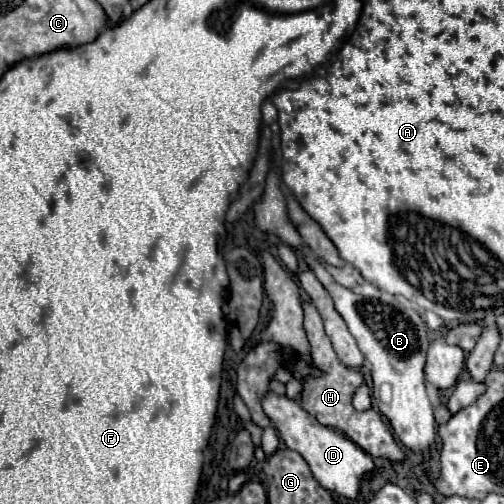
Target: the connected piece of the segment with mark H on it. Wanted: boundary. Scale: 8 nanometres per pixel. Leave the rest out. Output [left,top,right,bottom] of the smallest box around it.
[301,301,407,461]

